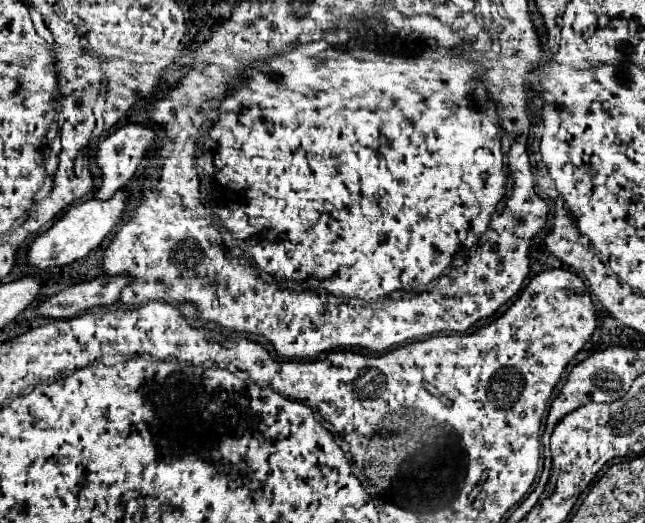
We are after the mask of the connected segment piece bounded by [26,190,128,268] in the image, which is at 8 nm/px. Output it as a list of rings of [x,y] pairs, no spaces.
[[[124,190],[116,192],[110,200],[84,200],[84,202],[76,202],[72,204],[60,220],[56,220],[56,224],[46,230],[44,234],[36,236],[30,246],[28,246],[28,254],[26,254],[26,262],[28,266],[34,268],[54,268],[54,266],[64,266],[64,264],[72,264],[74,260],[84,258],[88,252],[92,252],[94,248],[100,246],[100,242],[110,234],[110,230],[120,222],[122,212],[126,210],[126,200],[128,194]]]

